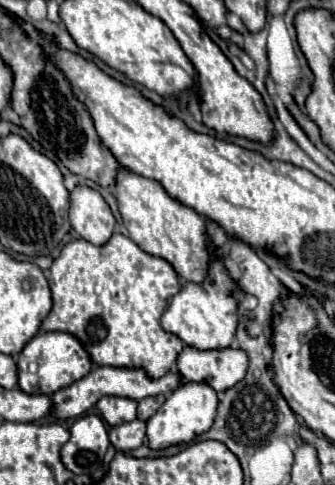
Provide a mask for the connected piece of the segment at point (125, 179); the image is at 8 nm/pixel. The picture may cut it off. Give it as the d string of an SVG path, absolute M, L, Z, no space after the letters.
M120 167L114 187L118 211L128 229L128 237L146 253L166 259L184 281L204 281L206 267L212 257L212 253L206 249L206 219L170 197L158 181L146 179L134 171L128 171L126 167Z

